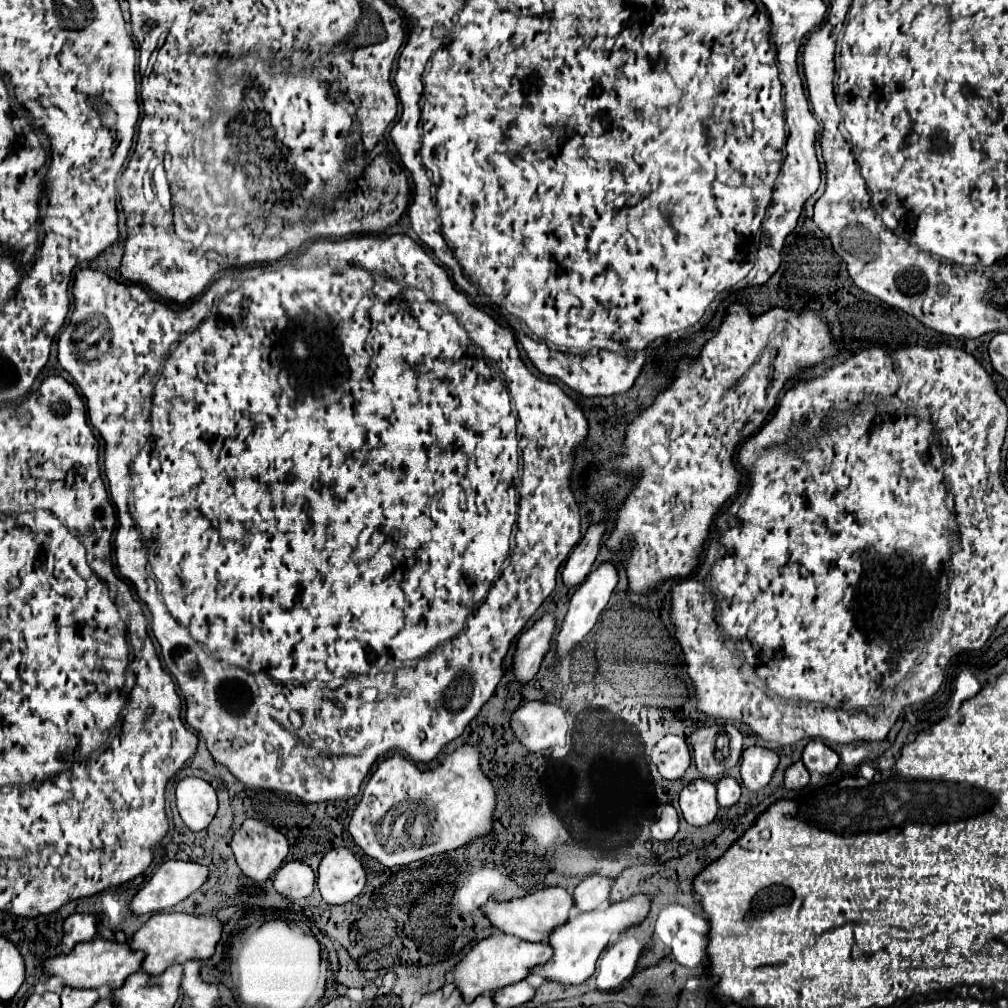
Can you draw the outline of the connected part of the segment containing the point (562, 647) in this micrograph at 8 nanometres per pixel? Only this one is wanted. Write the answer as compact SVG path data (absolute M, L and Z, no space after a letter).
M602 563L602 565L600 565L596 571L592 571L592 573L586 577L586 581L576 589L576 593L574 593L572 599L570 599L568 613L566 613L564 621L562 621L562 627L560 627L558 635L556 635L556 661L560 661L564 655L568 655L568 653L584 639L584 635L596 625L598 615L600 615L602 609L606 607L606 603L608 603L608 599L610 599L610 595L612 595L612 591L614 591L614 587L616 587L616 583L618 583L618 573L616 573L616 569L614 569L614 565Z

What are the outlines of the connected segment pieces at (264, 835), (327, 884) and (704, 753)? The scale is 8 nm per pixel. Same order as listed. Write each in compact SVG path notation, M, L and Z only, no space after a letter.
M246 819L230 845L240 869L254 881L266 881L290 853L286 835L260 819Z
M336 847L324 855L316 885L326 903L342 905L362 893L366 871L362 861L356 859L348 847Z
M730 723L700 727L688 739L696 769L708 779L724 775L738 763L742 753L742 733Z

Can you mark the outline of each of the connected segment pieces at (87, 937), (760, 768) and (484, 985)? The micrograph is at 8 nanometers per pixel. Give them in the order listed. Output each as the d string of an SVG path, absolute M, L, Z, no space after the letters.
M74 913L74 915L70 915L64 921L62 943L68 949L72 949L76 943L92 941L96 937L96 923L98 923L96 915L88 915L88 913Z
M748 747L742 753L742 781L750 791L758 791L770 783L774 769L778 767L778 755L772 749Z
M490 935L478 941L464 959L452 969L452 983L460 991L464 1003L472 1003L482 993L492 993L510 983L518 983L528 975L528 969L534 965L544 965L552 955L548 943L530 943L516 939L512 935Z

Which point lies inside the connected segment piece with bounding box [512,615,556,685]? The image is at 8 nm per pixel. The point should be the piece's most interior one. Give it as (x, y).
(532, 646)

